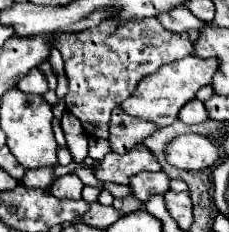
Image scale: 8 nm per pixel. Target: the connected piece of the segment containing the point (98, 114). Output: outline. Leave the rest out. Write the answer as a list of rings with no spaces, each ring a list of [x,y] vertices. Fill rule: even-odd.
[[[157,18],[135,20],[135,24],[105,20],[79,34],[61,34],[57,50],[63,56],[69,78],[69,94],[65,96],[67,110],[81,122],[87,136],[107,138],[111,110],[133,94],[141,78],[157,72],[163,64],[189,56],[191,48],[193,44],[187,34],[173,34],[163,28]]]

